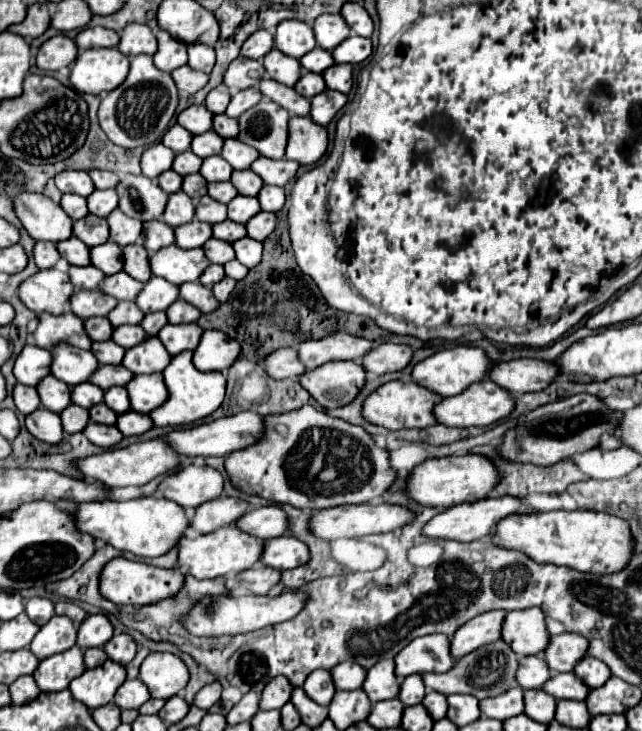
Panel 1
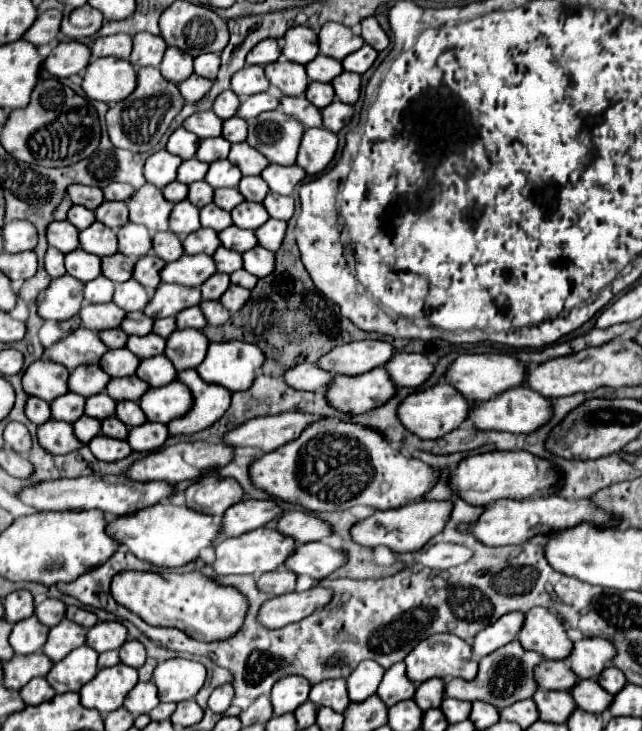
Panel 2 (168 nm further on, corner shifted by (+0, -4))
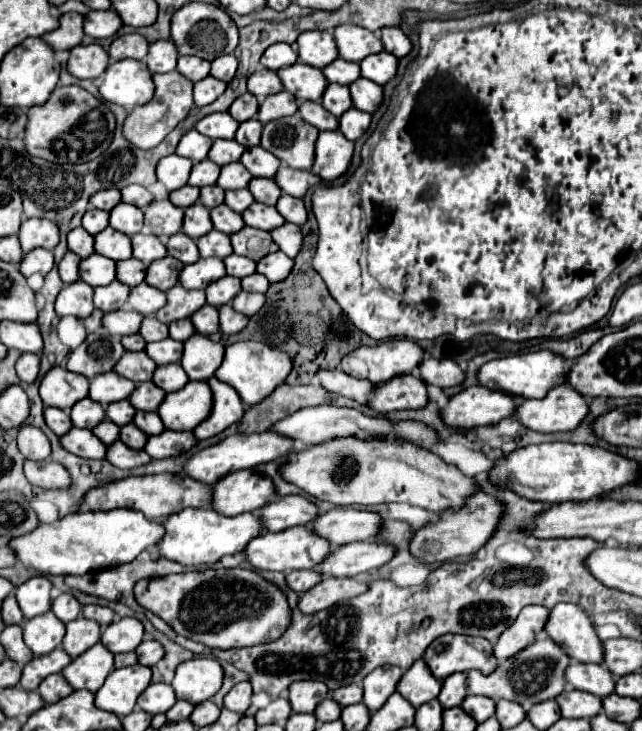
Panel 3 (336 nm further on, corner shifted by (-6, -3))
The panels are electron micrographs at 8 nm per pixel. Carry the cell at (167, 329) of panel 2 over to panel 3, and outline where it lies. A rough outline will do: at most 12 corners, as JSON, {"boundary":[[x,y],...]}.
{"boundary":[[190,319],[170,323],[170,337],[186,341],[196,333]]}

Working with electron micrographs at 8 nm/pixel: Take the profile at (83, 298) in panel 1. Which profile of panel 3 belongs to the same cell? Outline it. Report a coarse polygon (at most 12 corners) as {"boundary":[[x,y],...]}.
{"boundary":[[130,309],[106,313],[104,329],[112,335],[134,335],[144,315]]}

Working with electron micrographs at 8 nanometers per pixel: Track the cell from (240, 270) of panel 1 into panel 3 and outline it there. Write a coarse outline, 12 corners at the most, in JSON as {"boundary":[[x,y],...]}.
{"boundary":[[260,273],[242,279],[248,293],[266,293],[270,281]]}

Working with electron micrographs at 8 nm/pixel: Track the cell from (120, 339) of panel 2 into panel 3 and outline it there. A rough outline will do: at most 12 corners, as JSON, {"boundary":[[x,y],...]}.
{"boundary":[[142,335],[122,337],[126,351],[144,351],[146,341]]}

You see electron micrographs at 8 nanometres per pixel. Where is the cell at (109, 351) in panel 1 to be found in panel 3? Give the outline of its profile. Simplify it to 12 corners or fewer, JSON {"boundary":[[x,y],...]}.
{"boundary":[[128,351],[116,373],[134,381],[150,381],[156,363],[144,351]]}

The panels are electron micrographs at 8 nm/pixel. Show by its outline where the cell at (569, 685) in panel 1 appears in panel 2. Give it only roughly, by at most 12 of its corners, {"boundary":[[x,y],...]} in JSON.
{"boundary":[[578,680],[568,692],[586,712],[604,712],[612,694],[596,680]]}

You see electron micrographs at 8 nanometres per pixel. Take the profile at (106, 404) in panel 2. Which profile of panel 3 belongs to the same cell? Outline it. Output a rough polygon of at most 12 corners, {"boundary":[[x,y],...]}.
{"boundary":[[126,401],[110,403],[106,417],[122,427],[136,409]]}

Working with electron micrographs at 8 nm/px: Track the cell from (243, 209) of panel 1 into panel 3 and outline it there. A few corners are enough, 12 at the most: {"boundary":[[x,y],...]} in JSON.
{"boundary":[[250,205],[242,213],[248,227],[272,231],[284,223],[276,207]]}

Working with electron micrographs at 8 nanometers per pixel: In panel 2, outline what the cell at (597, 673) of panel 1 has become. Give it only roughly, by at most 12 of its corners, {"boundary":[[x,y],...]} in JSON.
{"boundary":[[608,666],[598,676],[606,692],[616,694],[626,684],[618,668]]}

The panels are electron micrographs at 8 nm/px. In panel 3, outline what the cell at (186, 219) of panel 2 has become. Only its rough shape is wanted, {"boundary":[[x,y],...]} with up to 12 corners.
{"boundary":[[202,203],[186,209],[182,231],[194,241],[214,229]]}

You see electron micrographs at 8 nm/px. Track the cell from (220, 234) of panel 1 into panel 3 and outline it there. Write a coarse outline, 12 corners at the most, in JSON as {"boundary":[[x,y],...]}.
{"boundary":[[244,227],[234,233],[236,255],[252,261],[276,253],[268,231]]}

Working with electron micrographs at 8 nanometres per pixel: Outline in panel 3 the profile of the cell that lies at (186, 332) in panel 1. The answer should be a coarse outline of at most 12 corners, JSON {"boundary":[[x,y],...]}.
{"boundary":[[196,333],[180,365],[190,379],[208,381],[224,345]]}

